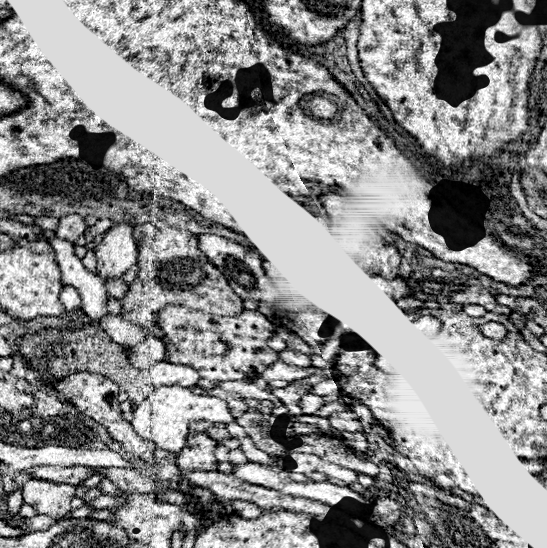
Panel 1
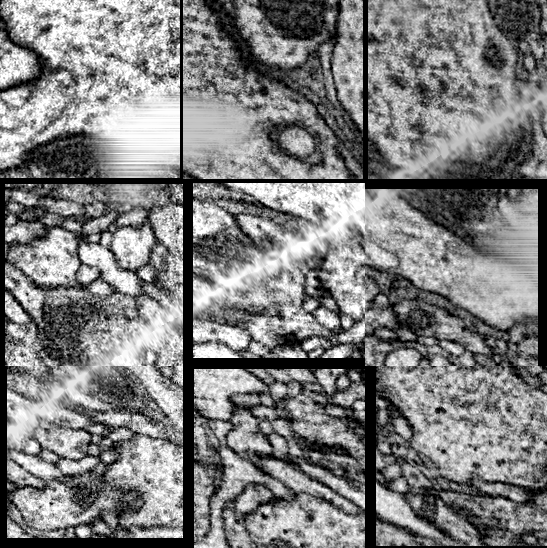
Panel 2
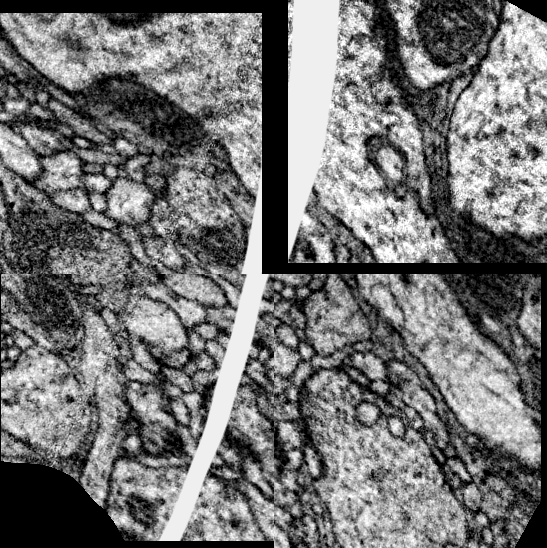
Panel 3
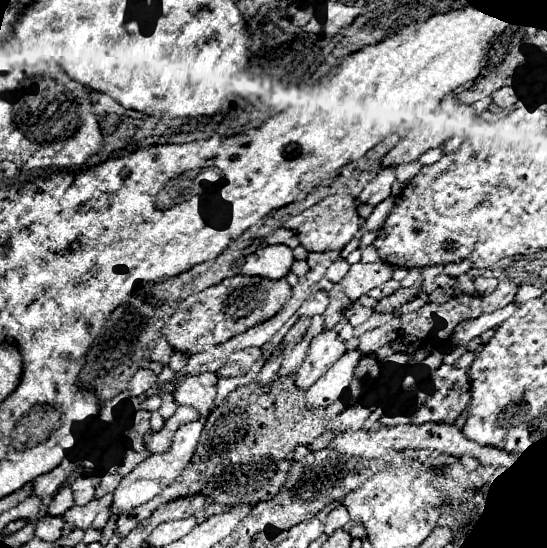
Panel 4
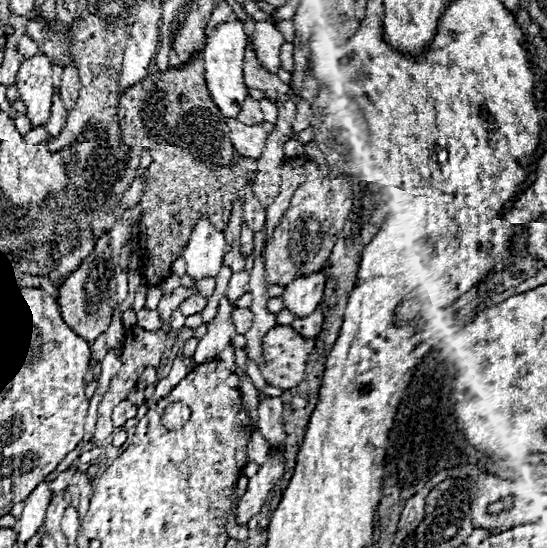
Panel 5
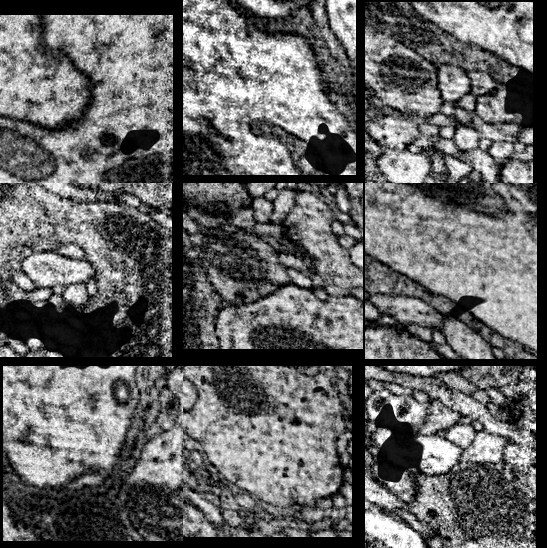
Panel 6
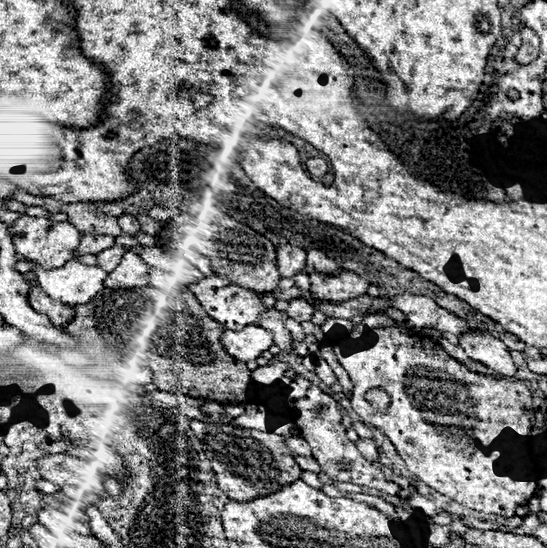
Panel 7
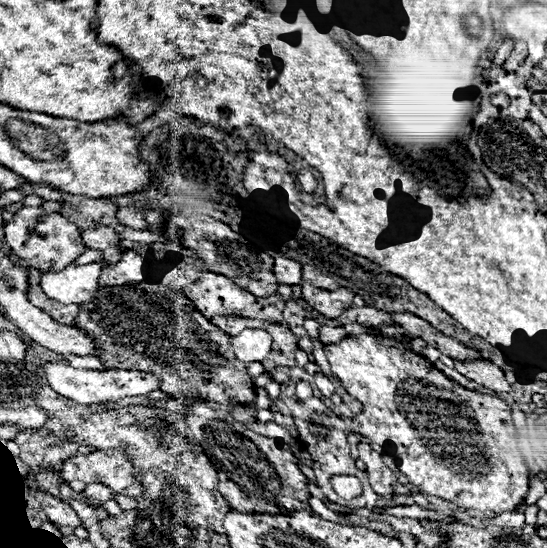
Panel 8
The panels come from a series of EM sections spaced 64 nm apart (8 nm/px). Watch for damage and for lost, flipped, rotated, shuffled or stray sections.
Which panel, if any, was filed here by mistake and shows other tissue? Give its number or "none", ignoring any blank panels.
none

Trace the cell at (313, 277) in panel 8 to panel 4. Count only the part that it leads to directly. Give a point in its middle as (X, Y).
(283, 235)

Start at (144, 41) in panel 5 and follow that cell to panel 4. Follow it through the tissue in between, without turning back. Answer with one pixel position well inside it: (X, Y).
(203, 536)

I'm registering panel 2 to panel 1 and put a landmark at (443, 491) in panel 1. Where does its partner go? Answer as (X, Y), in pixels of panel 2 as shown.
(469, 487)

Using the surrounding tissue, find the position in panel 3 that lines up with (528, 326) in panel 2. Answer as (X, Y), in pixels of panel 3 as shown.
(491, 433)

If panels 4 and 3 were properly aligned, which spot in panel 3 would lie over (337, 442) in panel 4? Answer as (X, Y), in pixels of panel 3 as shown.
(98, 332)

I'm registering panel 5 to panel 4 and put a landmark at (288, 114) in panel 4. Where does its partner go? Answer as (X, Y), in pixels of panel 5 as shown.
(389, 407)

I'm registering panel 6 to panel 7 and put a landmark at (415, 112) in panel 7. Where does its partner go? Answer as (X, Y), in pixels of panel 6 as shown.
(50, 476)

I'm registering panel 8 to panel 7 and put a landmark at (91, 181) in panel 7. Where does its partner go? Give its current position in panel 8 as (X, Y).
(91, 172)

